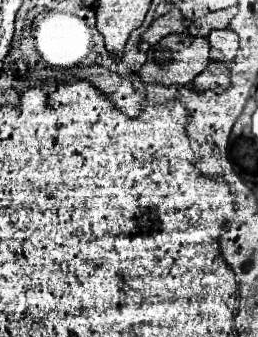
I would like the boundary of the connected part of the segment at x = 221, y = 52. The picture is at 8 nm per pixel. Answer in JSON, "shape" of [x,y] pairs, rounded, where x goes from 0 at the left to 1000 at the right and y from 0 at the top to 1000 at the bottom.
{"shape":[[[891,83],[822,89],[806,107],[814,125],[814,178],[829,184],[899,184],[922,154],[922,107]]]}

